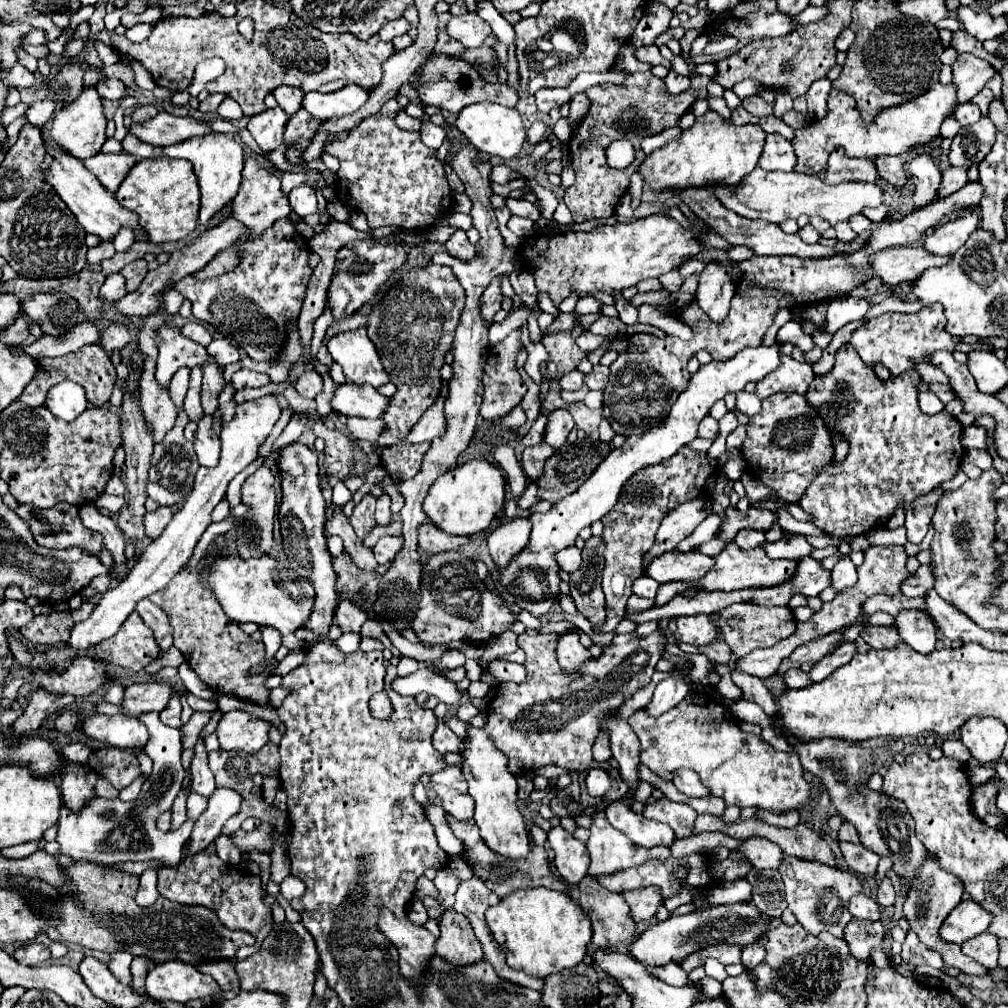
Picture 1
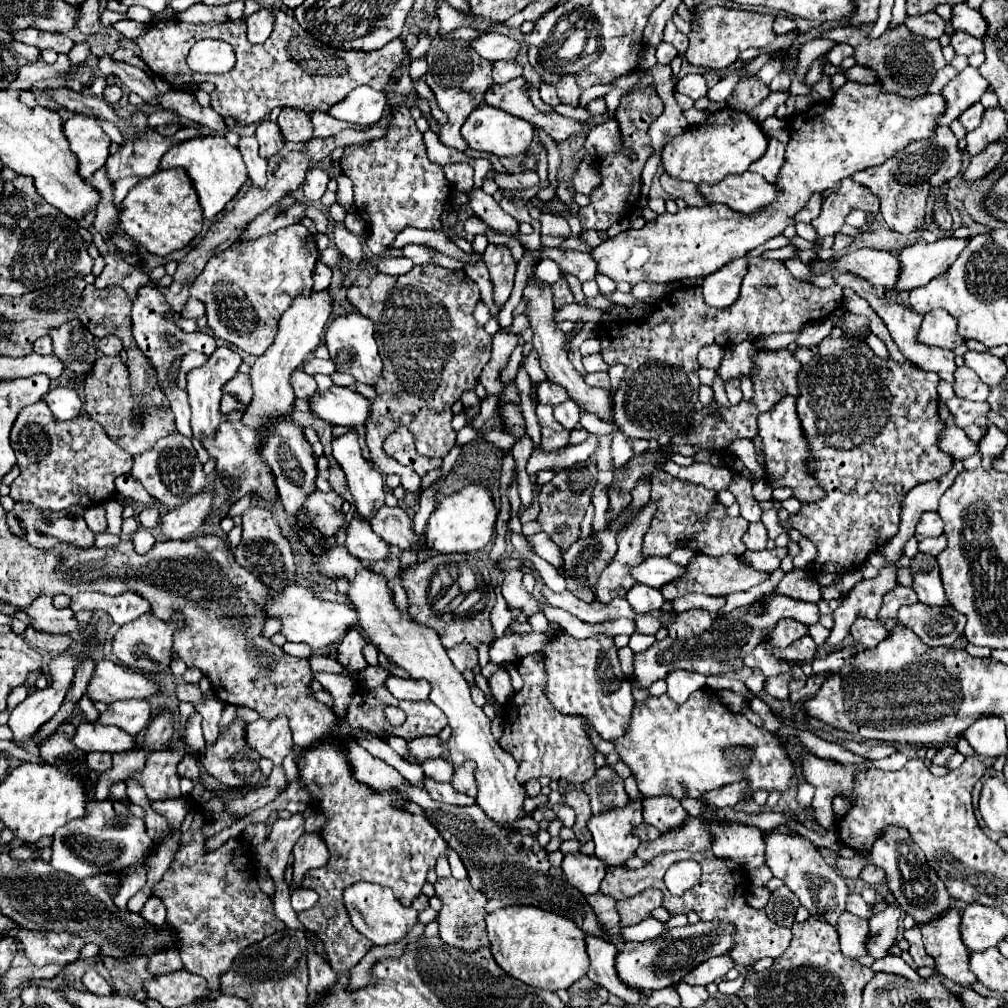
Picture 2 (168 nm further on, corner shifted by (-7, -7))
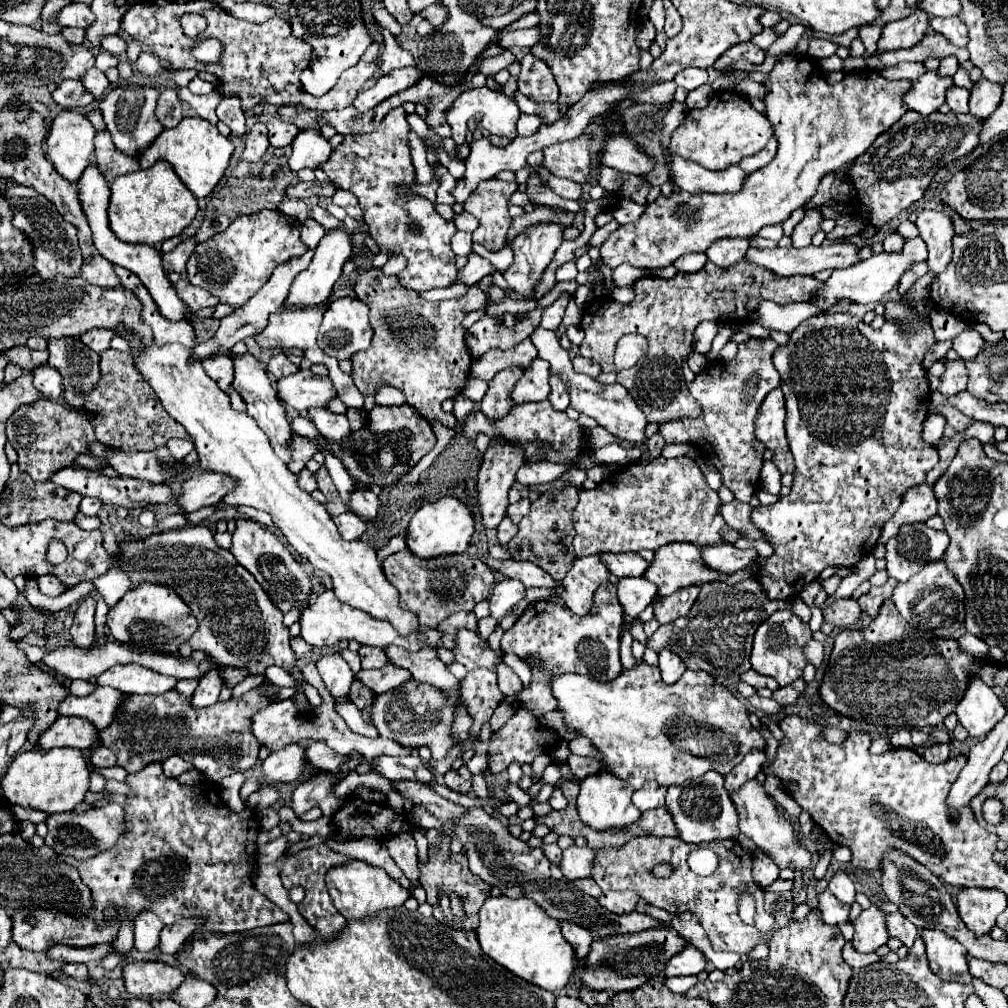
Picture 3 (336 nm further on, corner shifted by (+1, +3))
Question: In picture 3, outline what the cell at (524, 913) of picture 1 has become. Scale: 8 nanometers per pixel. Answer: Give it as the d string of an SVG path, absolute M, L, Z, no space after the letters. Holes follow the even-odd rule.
M488 898L478 910L480 924L476 928L482 950L512 974L536 984L544 990L562 990L574 970L572 946L564 940L558 920L544 916L544 910L528 898Z

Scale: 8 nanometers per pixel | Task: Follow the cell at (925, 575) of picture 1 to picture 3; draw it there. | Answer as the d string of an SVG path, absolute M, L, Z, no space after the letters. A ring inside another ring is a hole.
M888 578L888 582L886 582L886 584L882 584L882 586L878 586L878 588L876 588L876 586L872 586L868 594L860 596L860 598L858 598L858 602L860 602L862 614L866 614L866 616L874 618L874 616L878 614L880 606L882 606L882 602L884 602L886 598L890 598L890 596L892 596L894 586L896 586L896 580Z

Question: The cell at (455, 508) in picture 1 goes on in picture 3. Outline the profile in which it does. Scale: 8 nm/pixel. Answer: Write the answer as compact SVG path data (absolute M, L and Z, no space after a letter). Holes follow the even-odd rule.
M440 498L432 504L424 504L410 520L408 530L406 530L406 546L408 550L422 558L436 558L436 556L446 556L446 554L462 554L466 552L470 538L474 534L474 518L472 512L468 510L466 504L462 504L456 498Z

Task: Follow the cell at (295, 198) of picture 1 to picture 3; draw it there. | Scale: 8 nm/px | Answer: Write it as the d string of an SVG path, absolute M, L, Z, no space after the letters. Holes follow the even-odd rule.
M304 128L292 142L292 156L288 158L288 166L292 172L298 172L302 168L318 168L318 162L326 162L332 146L330 142L318 134L314 128Z

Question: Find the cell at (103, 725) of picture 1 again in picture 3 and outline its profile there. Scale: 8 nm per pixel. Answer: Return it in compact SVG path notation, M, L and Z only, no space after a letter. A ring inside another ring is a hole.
M58 716L38 738L38 746L42 750L52 750L52 748L78 748L86 750L90 748L98 738L98 732L88 724L86 720L74 718L74 716Z

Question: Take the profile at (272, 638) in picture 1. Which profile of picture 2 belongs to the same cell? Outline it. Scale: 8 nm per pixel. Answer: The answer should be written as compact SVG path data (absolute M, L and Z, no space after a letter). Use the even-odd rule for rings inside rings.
M286 642L282 650L288 652L288 656L298 656L298 658L308 658L312 654L312 648L302 642Z

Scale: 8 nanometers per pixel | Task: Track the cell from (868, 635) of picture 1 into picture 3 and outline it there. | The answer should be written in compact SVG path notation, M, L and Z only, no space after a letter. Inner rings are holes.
M840 598L830 606L826 606L822 614L824 614L824 620L828 620L838 628L850 628L862 616L860 606L854 598Z

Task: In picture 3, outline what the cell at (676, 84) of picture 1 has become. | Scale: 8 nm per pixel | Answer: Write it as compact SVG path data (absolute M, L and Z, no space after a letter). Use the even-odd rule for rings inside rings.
M684 68L684 72L678 72L674 82L686 90L696 90L698 86L708 82L708 72L702 68Z

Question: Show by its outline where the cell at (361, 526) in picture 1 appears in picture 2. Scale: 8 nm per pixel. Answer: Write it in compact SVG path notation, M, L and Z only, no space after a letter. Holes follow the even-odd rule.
M348 432L332 440L332 454L346 472L348 488L354 496L356 510L362 520L370 522L372 516L384 506L384 480L382 474L362 456L356 432Z

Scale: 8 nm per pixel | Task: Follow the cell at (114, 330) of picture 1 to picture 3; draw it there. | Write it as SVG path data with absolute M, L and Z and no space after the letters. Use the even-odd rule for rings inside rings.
M96 328L96 330L88 330L84 332L84 336L80 336L82 344L86 344L88 348L92 348L94 352L104 352L106 348L110 348L110 340L114 338L112 330L106 328Z

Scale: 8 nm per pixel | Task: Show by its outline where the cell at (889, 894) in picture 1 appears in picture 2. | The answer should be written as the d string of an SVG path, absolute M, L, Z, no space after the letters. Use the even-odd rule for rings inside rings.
M890 904L884 912L870 918L872 938L868 940L868 954L872 958L884 958L888 954L888 950L896 938L898 920L900 920L900 906L898 904Z

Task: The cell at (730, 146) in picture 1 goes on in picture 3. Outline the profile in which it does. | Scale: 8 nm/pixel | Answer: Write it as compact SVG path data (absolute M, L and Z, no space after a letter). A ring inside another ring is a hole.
M726 90L714 94L706 108L686 112L684 122L674 130L668 148L672 154L690 158L708 170L726 170L728 166L738 164L744 156L760 152L772 136L774 128L768 118L754 110L744 96Z

